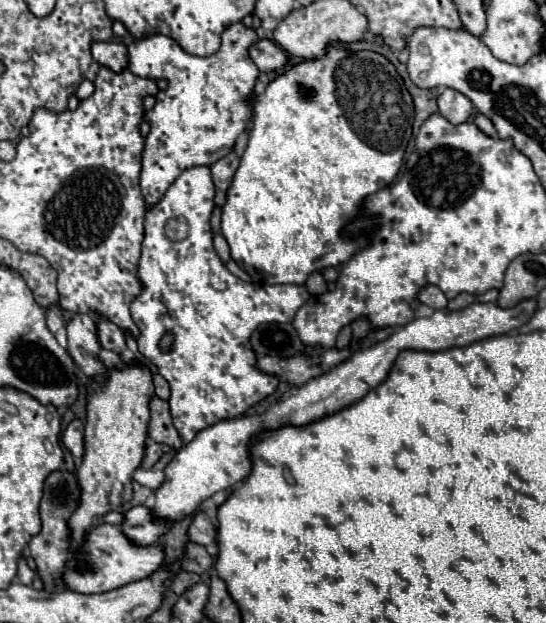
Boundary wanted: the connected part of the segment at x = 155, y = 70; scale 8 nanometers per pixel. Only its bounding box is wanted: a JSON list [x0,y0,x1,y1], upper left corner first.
[127,23,259,207]

